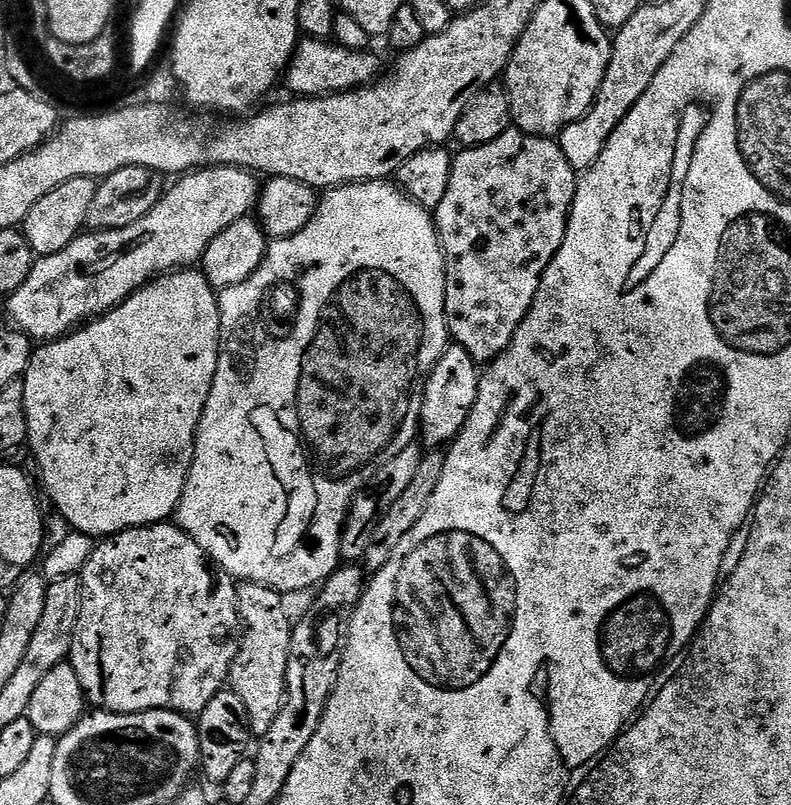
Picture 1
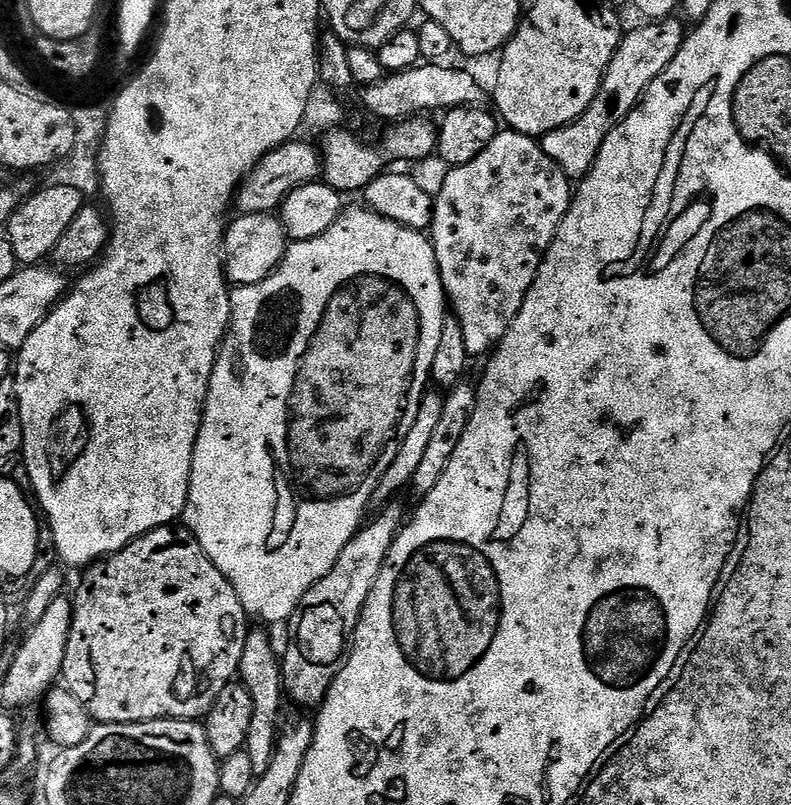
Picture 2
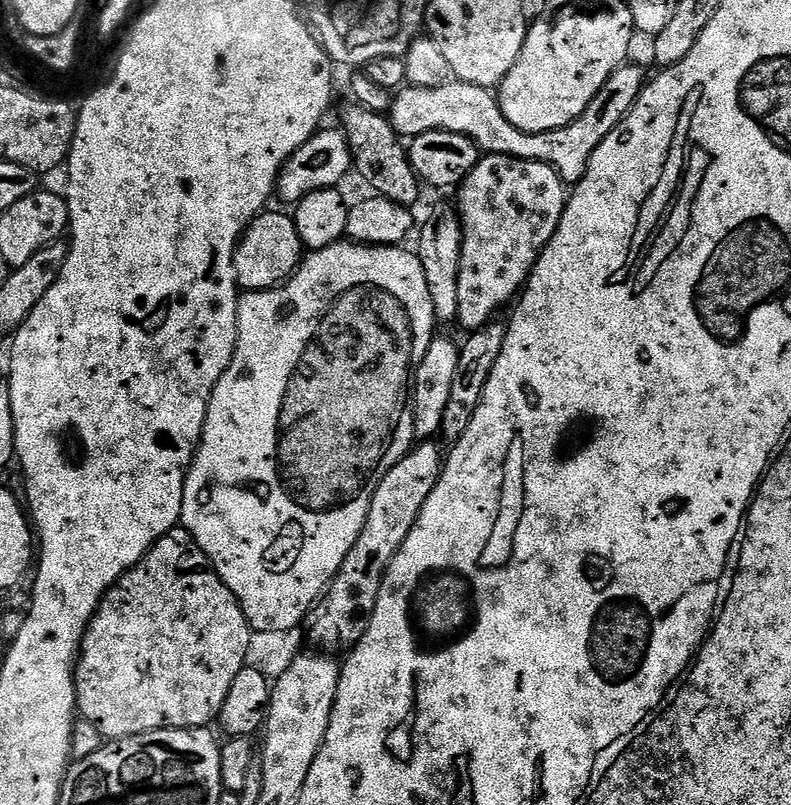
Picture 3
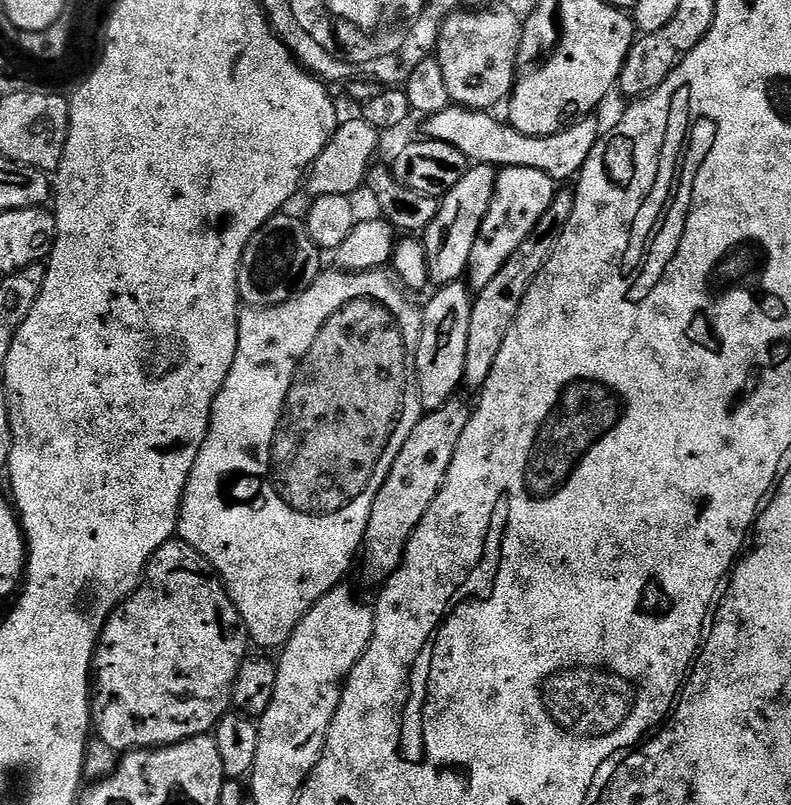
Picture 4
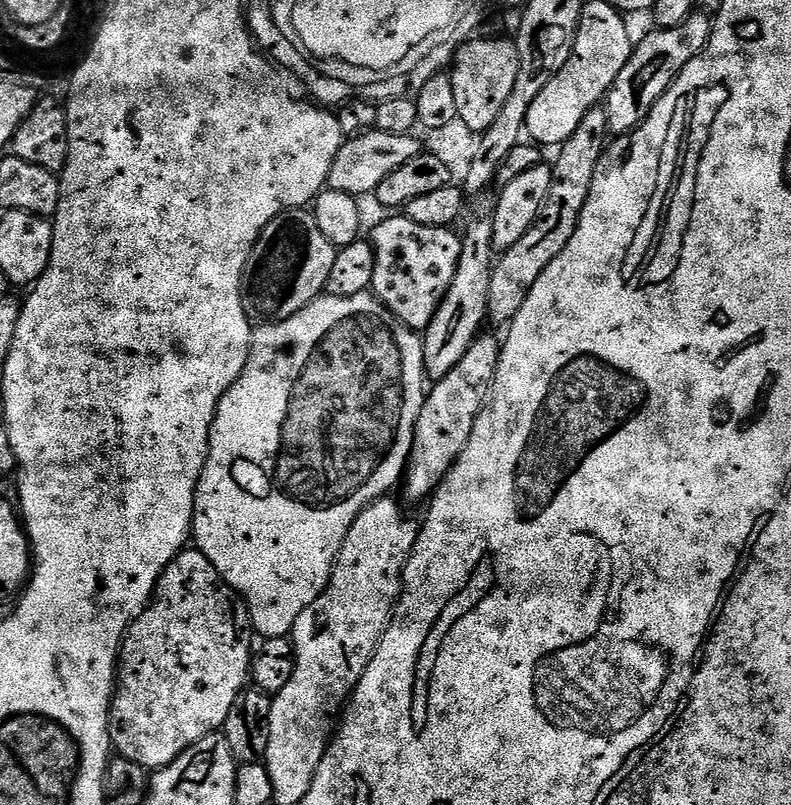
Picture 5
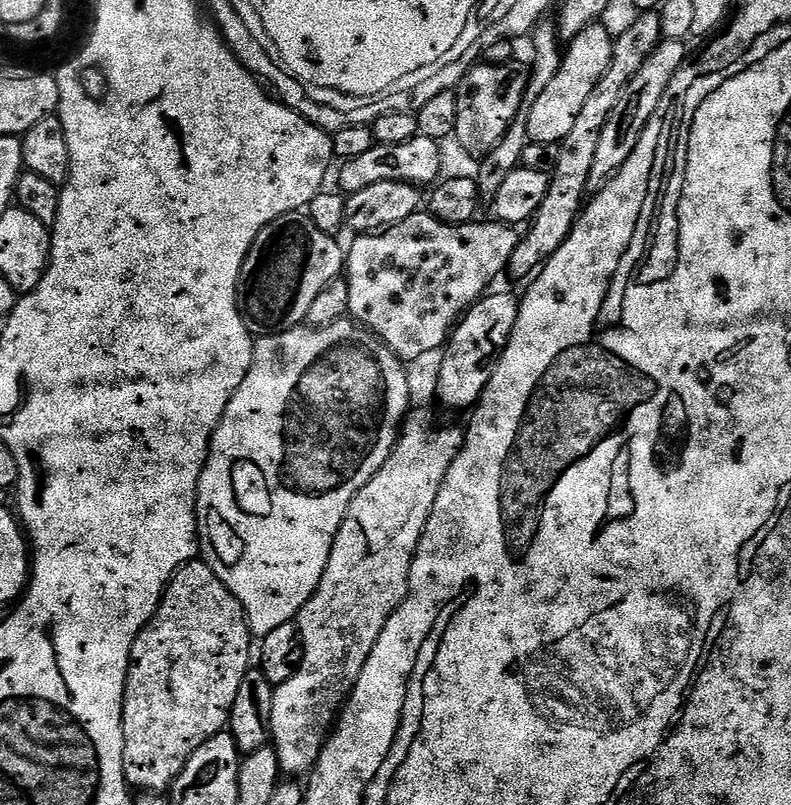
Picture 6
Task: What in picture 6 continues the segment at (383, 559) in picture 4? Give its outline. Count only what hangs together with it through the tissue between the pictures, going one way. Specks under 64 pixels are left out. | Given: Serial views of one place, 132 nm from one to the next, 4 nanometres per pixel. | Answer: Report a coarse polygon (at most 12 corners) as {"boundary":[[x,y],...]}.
{"boundary":[[508,292],[480,297],[452,329],[436,376],[448,408],[471,409],[512,337]]}

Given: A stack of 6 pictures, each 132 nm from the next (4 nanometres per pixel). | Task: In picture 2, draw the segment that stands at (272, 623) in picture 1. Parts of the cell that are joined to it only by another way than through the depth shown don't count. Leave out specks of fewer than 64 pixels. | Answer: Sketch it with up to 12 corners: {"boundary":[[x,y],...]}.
{"boundary":[[249,631],[239,683],[254,718],[242,751],[260,777],[274,758],[286,693],[278,648]]}

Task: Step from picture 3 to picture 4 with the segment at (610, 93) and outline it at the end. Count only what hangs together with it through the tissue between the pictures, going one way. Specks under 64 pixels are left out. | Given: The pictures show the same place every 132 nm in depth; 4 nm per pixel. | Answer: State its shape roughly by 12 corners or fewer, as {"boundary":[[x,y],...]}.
{"boundary":[[449,106],[427,139],[497,169],[575,181],[602,138],[595,115],[527,136],[491,111]]}

